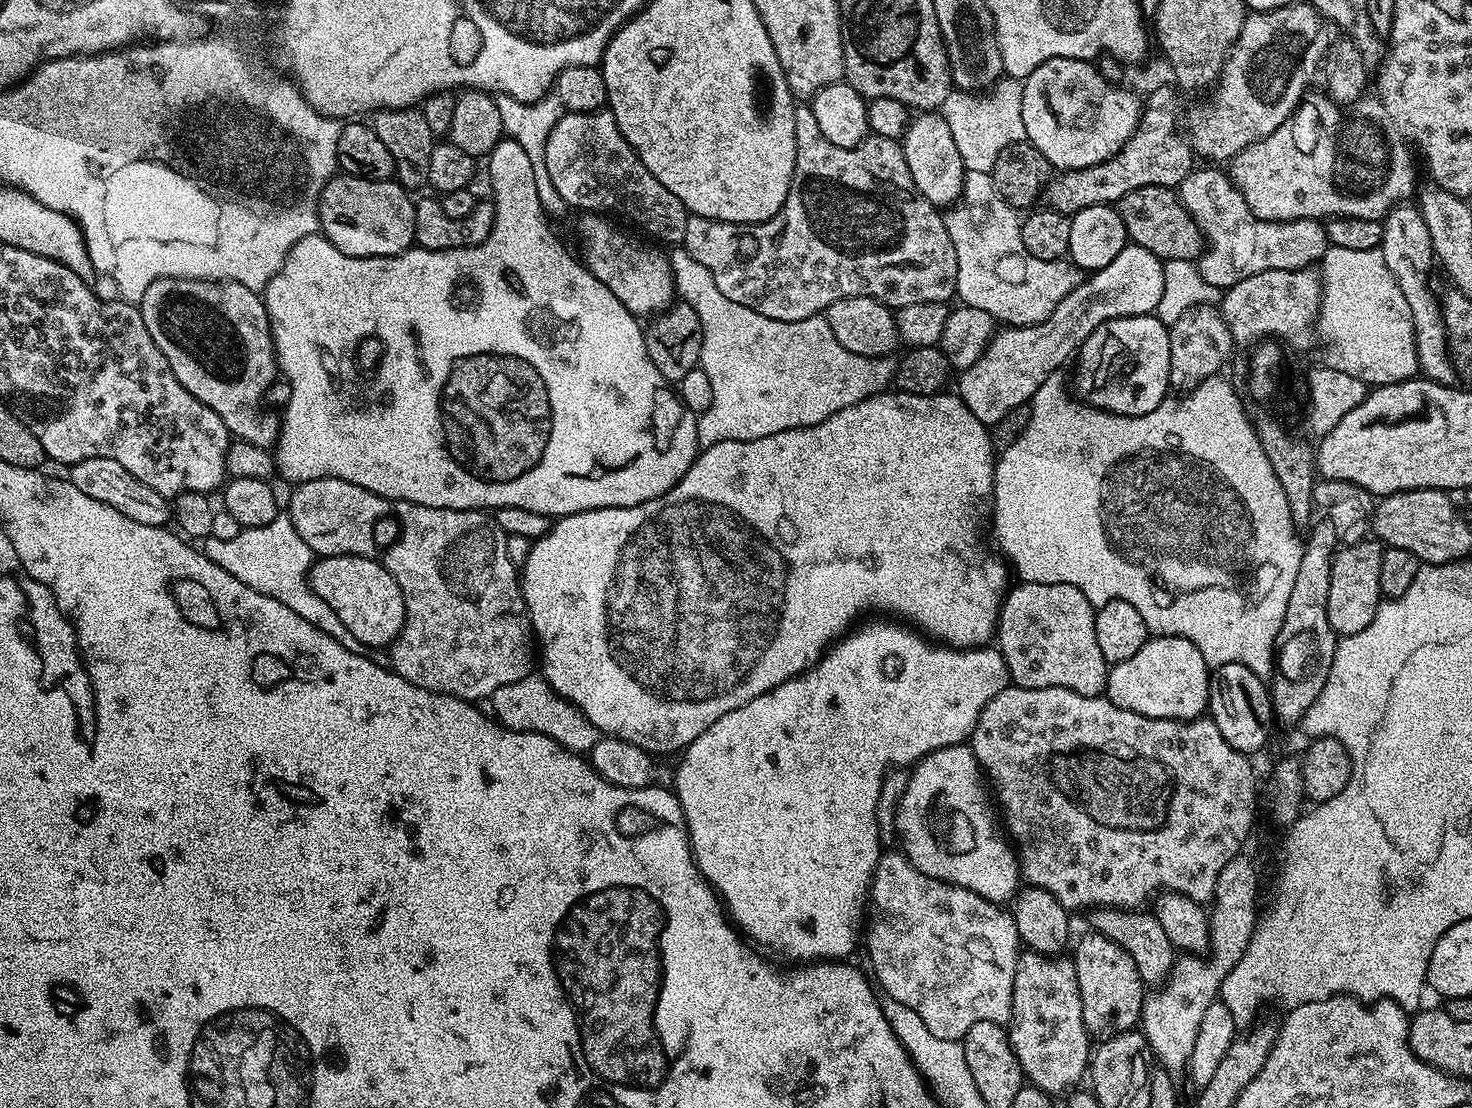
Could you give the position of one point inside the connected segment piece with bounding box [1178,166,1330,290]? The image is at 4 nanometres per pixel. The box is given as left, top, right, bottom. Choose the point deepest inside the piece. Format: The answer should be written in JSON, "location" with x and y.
{"location":[1238,245]}

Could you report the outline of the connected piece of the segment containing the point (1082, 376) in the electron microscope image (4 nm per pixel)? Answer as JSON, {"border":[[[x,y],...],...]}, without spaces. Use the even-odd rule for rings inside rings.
{"border":[[[1155,314],[1127,316],[1108,320],[1086,338],[1080,347],[1076,364],[1076,392],[1085,404],[1100,408],[1103,412],[1113,412],[1115,416],[1141,416],[1150,414],[1169,395],[1170,385],[1170,338],[1169,325],[1163,324]]]}

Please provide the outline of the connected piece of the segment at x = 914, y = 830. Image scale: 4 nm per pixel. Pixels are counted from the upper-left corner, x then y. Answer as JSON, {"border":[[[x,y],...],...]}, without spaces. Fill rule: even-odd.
{"border":[[[963,743],[940,748],[919,761],[911,769],[910,775],[909,785],[894,808],[898,840],[900,844],[904,843],[902,851],[908,861],[922,870],[922,874],[962,886],[994,904],[1003,905],[1004,900],[1011,901],[1022,884],[1018,856],[1013,845],[1006,839],[998,820],[996,825],[987,794],[980,792],[982,769],[977,764],[971,747]]]}

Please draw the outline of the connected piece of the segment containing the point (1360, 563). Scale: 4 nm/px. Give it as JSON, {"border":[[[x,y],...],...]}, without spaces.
{"border":[[[1365,538],[1356,544],[1341,547],[1332,558],[1330,588],[1326,594],[1326,618],[1337,637],[1353,636],[1358,630],[1366,630],[1374,622],[1374,614],[1380,608],[1379,575],[1382,574],[1382,554],[1385,545],[1375,538]]]}

